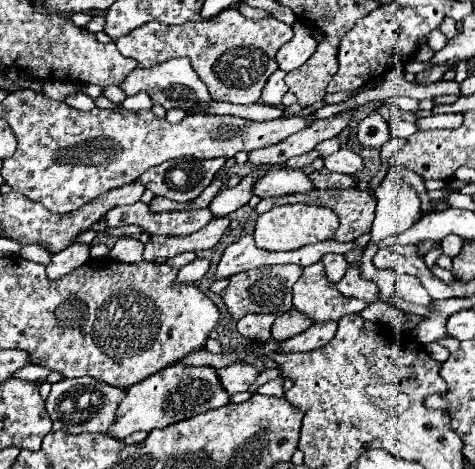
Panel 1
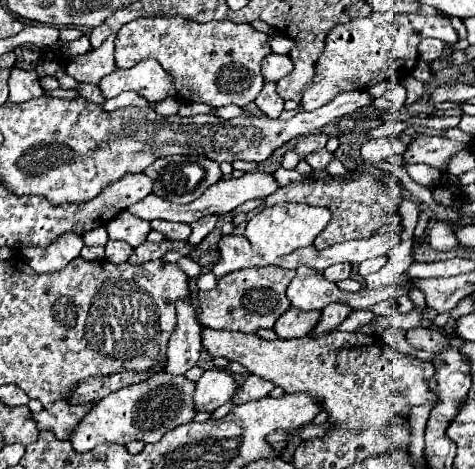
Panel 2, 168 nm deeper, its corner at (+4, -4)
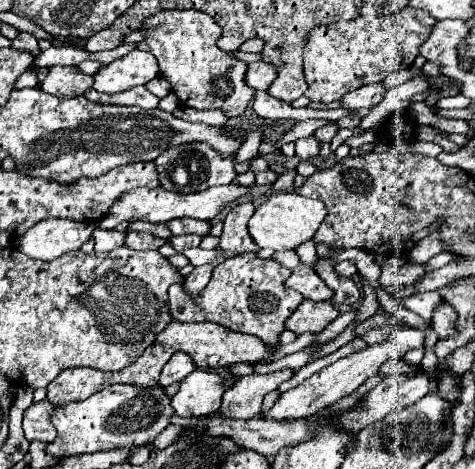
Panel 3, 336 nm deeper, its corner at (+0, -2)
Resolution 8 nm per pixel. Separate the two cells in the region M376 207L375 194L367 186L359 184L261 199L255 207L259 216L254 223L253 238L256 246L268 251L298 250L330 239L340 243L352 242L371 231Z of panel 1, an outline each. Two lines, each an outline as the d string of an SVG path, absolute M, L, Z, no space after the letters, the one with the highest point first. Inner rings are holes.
M358 184L347 188L312 189L304 193L285 194L284 196L261 199L255 207L255 211L258 214L264 214L272 207L296 203L327 207L334 211L338 216L339 225L332 239L340 243L352 242L359 236L368 234L371 231L377 207L375 194L367 186Z
M300 203L272 207L257 218L253 238L256 246L268 251L298 250L307 245L330 240L339 225L338 216L331 209Z

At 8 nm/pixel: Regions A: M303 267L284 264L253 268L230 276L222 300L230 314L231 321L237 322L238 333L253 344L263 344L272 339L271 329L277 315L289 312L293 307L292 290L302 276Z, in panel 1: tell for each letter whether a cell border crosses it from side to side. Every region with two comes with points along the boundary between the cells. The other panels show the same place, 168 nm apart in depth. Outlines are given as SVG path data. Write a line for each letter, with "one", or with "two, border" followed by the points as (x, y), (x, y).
A: two, border (276, 315), (272, 313), (247, 313), (237, 322)

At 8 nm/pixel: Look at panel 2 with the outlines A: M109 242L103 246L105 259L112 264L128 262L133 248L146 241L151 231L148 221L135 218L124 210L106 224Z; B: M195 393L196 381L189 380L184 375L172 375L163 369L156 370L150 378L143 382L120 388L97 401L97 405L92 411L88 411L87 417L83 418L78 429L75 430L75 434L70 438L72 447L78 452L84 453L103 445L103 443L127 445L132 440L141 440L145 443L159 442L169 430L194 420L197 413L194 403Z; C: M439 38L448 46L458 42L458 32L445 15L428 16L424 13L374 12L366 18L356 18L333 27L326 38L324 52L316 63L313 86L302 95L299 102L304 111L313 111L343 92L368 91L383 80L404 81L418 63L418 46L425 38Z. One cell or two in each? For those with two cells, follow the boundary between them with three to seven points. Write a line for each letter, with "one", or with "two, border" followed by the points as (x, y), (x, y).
A: two, border (109, 240), (123, 240), (132, 248)
B: one
C: one

